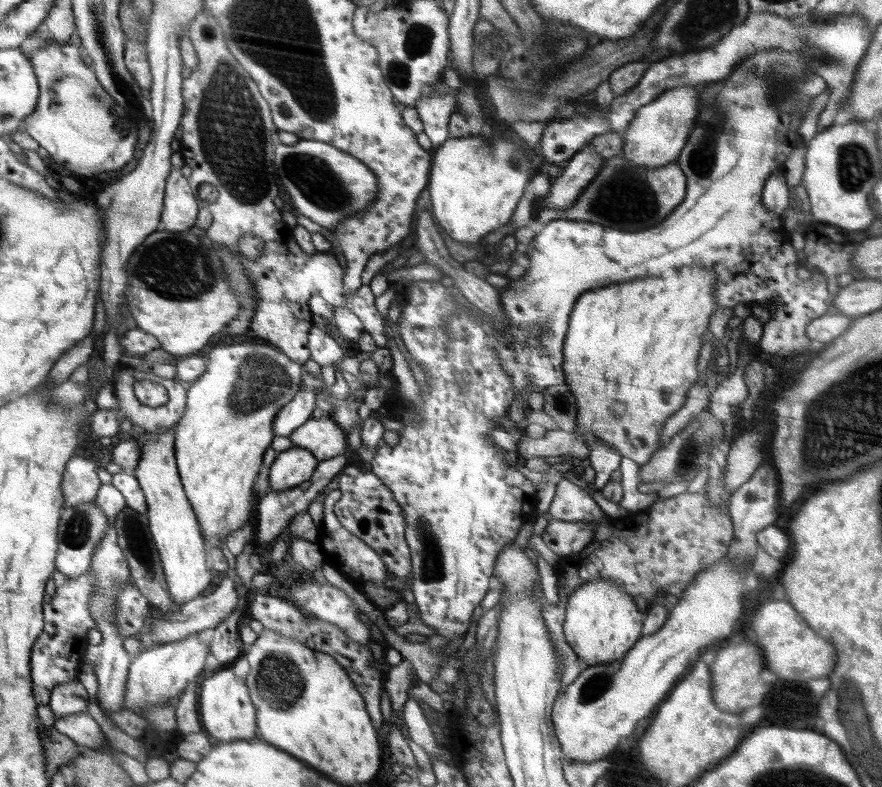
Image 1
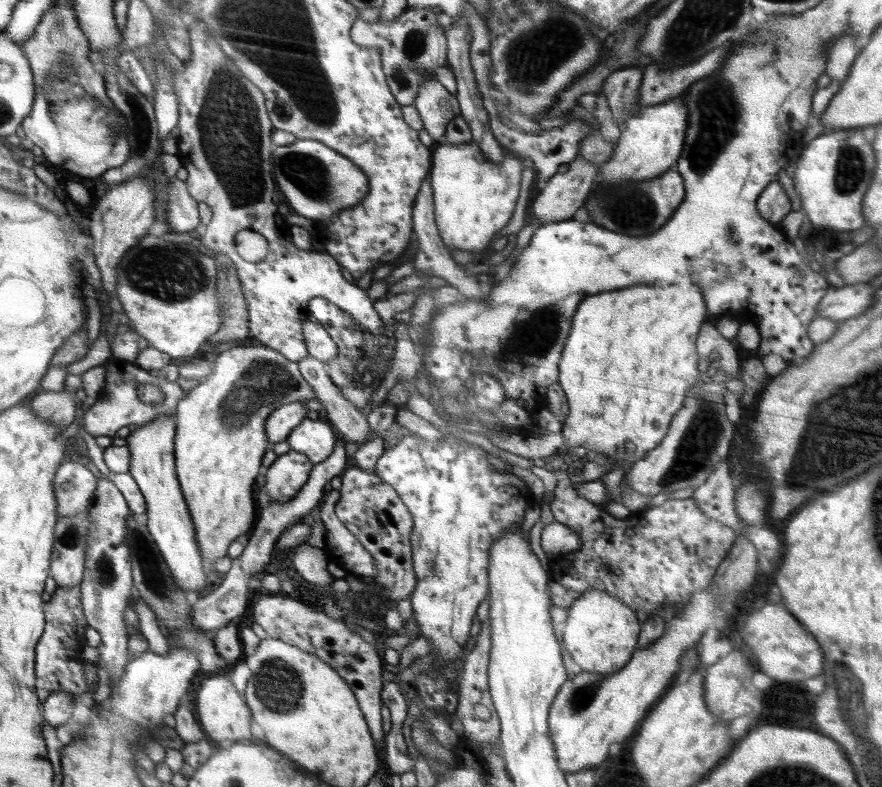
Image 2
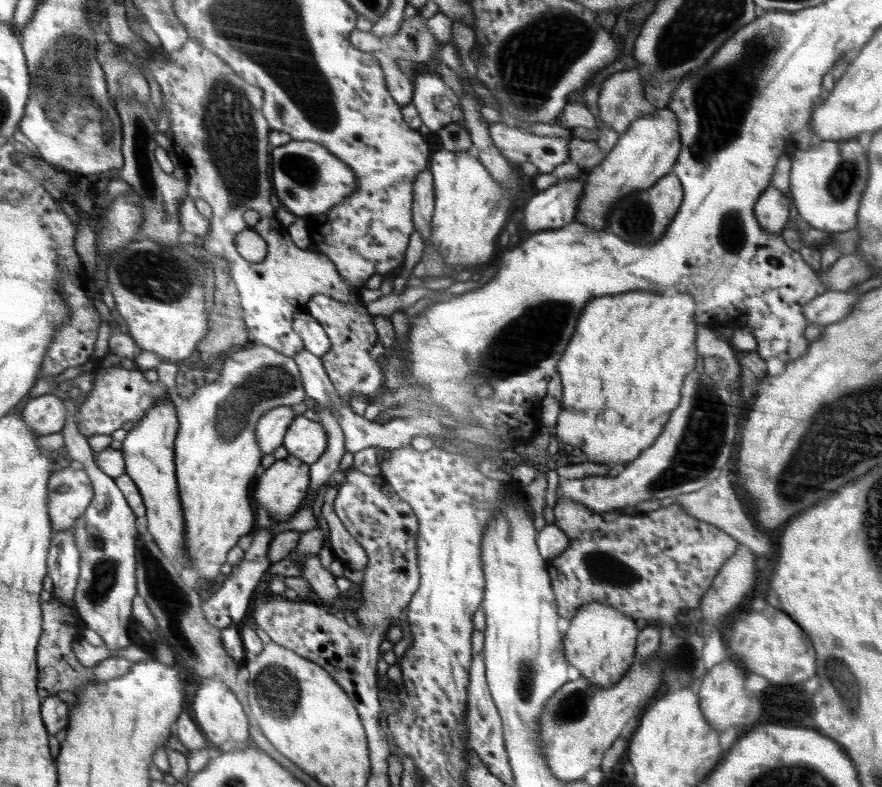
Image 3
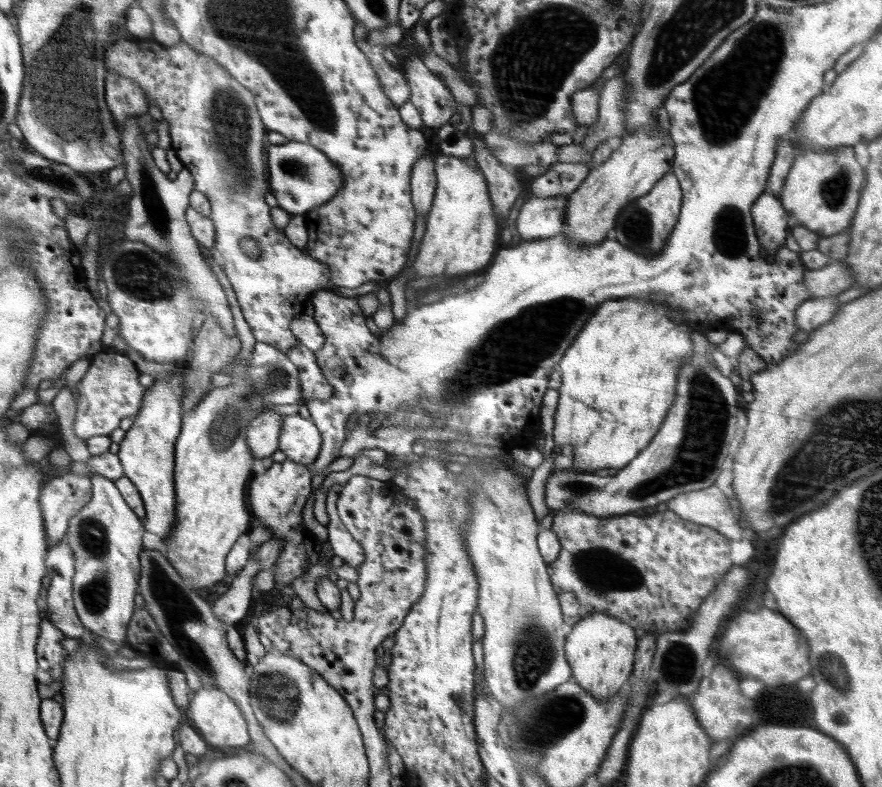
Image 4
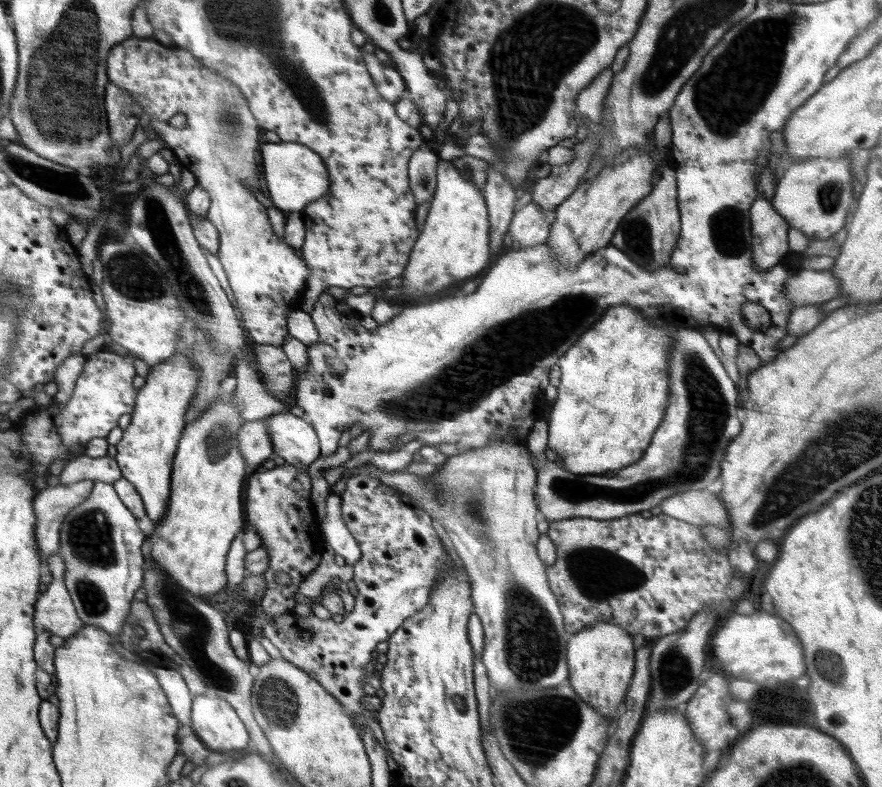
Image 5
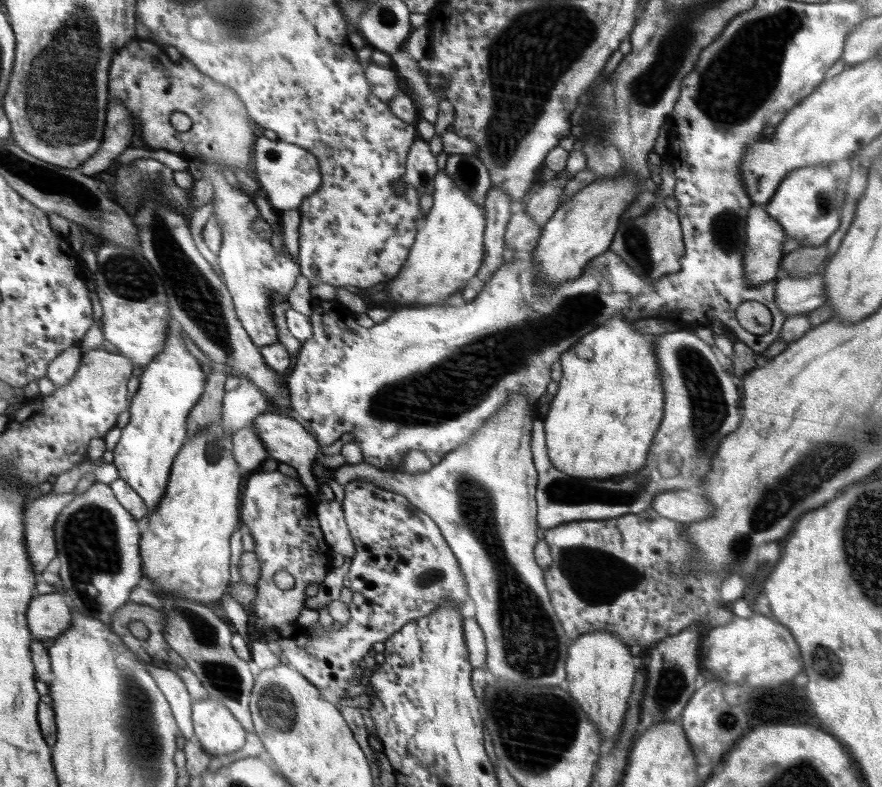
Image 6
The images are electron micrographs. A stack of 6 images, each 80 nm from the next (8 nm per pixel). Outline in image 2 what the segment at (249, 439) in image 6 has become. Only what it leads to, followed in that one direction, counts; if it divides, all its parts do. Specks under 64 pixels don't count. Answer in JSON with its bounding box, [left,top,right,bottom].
[266,401,309,444]

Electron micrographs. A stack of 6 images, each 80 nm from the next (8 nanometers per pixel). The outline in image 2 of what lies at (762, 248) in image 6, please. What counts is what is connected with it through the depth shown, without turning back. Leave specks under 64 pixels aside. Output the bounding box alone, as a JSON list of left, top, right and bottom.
[757,179,792,224]

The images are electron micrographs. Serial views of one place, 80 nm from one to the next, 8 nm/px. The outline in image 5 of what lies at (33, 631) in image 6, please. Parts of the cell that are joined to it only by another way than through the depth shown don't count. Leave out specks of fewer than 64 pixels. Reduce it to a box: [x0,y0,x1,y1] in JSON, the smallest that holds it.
[33,552,83,641]

